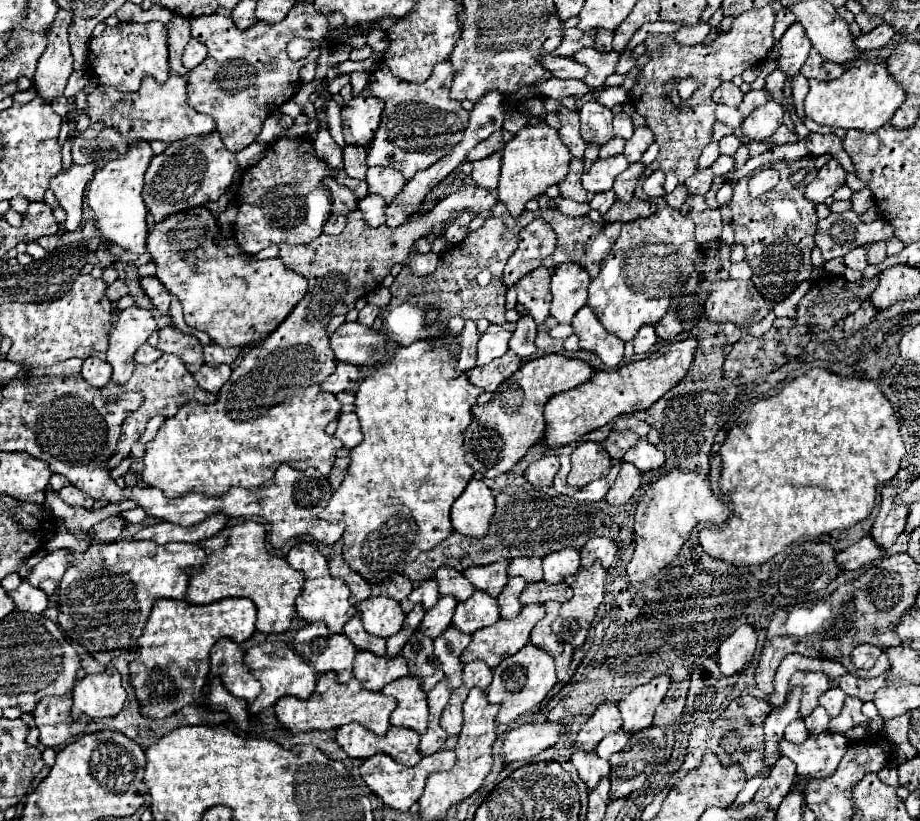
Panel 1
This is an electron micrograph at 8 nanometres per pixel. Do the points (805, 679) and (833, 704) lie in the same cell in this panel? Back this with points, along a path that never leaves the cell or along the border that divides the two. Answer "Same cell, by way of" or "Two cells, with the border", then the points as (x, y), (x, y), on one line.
Two cells, with the border (818, 705), (819, 696), (822, 696), (823, 692), (826, 692), (829, 688), (832, 688), (834, 685)

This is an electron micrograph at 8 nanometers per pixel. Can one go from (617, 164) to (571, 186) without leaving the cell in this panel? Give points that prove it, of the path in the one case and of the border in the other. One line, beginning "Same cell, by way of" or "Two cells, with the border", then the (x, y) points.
Two cells, with the border (584, 171), (584, 174), (582, 175), (582, 183), (585, 187), (585, 190), (587, 192), (590, 192), (591, 196)

